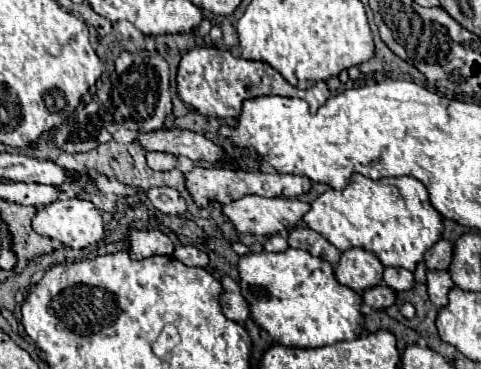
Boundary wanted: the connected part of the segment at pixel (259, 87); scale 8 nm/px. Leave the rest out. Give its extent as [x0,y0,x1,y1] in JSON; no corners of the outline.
[177,48,331,118]

